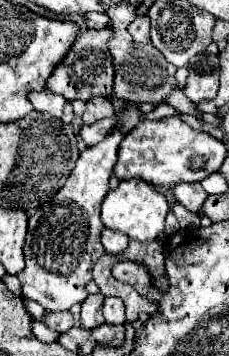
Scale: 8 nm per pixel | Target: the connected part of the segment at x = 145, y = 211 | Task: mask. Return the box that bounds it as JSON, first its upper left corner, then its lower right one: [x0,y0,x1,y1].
[101,178,171,242]

